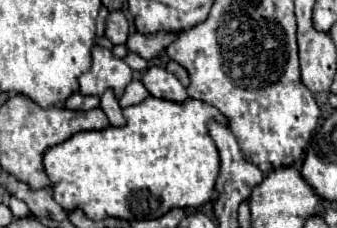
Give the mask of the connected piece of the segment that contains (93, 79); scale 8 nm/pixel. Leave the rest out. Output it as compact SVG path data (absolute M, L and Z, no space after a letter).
M95 45L93 47L93 67L79 77L81 93L101 97L103 91L111 87L115 91L115 97L121 97L129 83L131 83L129 65L123 59L115 57L111 49Z

